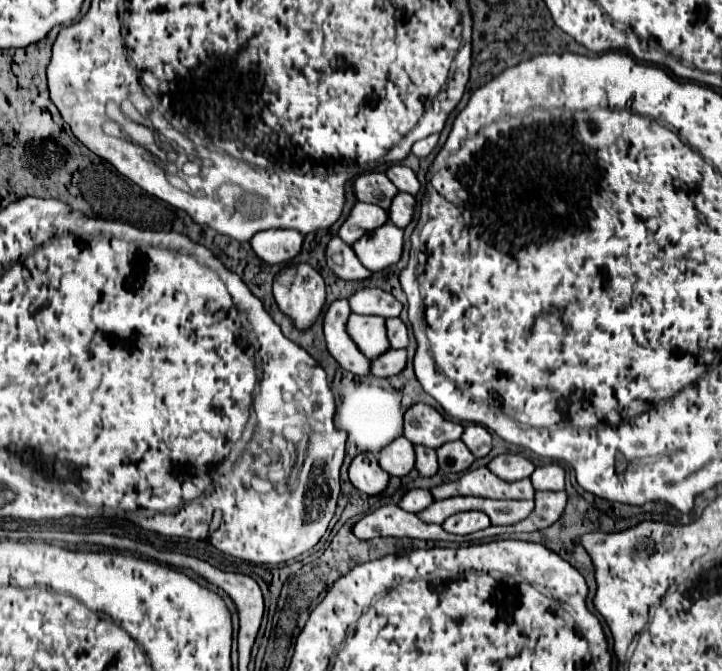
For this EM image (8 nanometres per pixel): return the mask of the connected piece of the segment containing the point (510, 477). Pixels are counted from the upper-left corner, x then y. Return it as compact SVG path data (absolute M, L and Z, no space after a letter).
M507 453L507 455L493 457L487 469L505 481L515 481L515 479L529 477L535 471L535 465L529 459L525 459L523 455Z

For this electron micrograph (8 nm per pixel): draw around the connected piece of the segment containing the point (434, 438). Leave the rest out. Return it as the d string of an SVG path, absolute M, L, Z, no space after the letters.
M417 403L405 411L403 435L415 445L425 445L425 447L437 449L443 443L457 441L461 437L461 433L463 433L461 423L447 421L431 405Z

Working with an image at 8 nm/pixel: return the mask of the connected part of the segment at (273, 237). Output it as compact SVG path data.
M267 229L251 237L249 243L263 261L275 265L275 263L291 261L299 253L303 235L289 229Z

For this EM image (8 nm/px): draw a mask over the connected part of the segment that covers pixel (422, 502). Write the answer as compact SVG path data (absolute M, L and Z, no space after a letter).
M411 489L401 497L399 507L405 509L405 511L411 511L411 513L419 513L429 503L433 503L433 497L431 497L431 493L427 489Z

